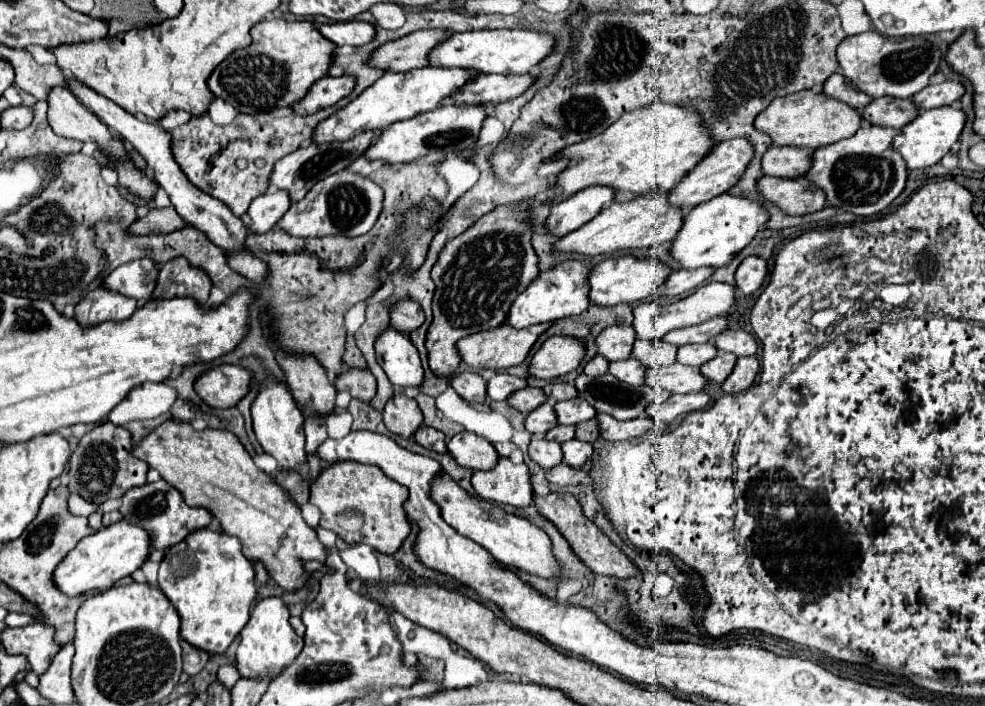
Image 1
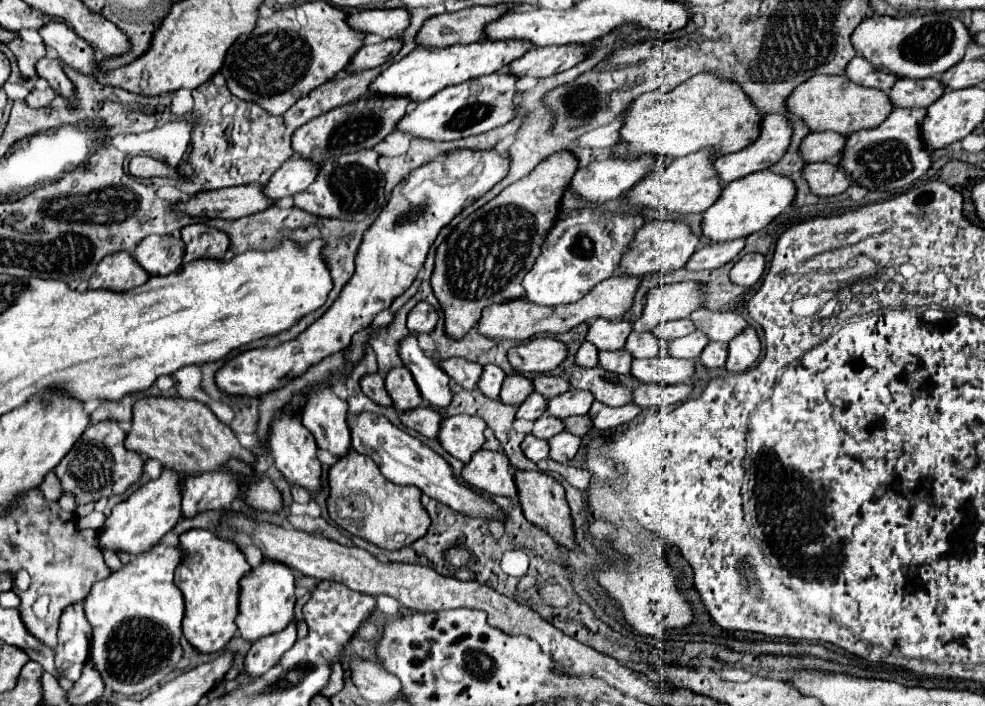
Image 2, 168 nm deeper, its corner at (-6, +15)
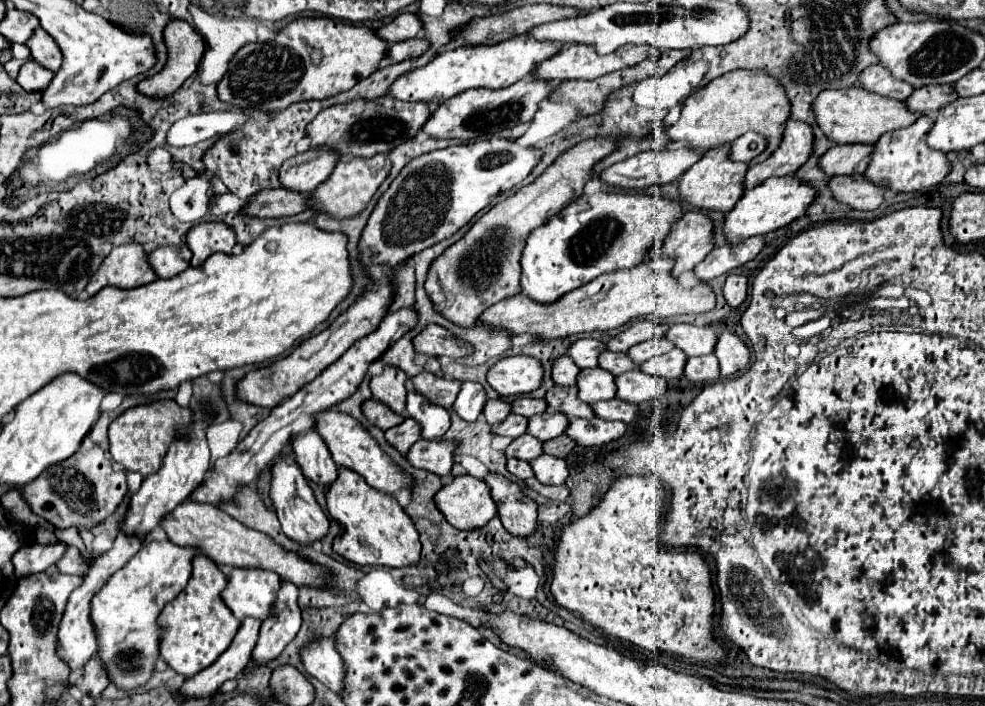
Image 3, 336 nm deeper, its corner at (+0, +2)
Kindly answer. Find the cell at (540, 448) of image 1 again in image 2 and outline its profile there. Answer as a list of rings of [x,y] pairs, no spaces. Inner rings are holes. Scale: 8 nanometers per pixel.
[[[527,434],[525,440],[523,440],[523,452],[529,460],[533,462],[539,462],[543,458],[549,456],[549,448],[547,448],[547,440],[539,440],[537,436],[531,436]]]

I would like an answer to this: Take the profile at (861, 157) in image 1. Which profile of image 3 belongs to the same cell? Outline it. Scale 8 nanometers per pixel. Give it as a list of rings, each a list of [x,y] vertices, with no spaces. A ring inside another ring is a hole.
[[[923,115],[905,129],[885,133],[875,143],[875,151],[873,151],[873,157],[871,157],[871,163],[865,171],[865,175],[873,183],[887,185],[893,191],[919,191],[925,187],[939,185],[949,175],[951,163],[945,153],[937,153],[935,149],[929,149],[929,145],[925,145],[925,133],[929,133],[931,123],[933,123],[933,119]]]

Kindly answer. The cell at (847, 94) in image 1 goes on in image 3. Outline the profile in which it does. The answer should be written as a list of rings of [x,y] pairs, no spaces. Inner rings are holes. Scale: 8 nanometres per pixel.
[[[871,65],[867,67],[861,77],[859,77],[863,89],[871,91],[871,93],[879,93],[879,95],[885,95],[885,97],[893,97],[893,99],[899,99],[899,101],[905,101],[911,93],[913,93],[913,85],[901,81],[901,79],[895,79],[883,65]]]

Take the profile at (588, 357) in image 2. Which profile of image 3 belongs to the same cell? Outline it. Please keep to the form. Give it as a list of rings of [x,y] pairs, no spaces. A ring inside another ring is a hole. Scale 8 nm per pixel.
[[[567,355],[557,357],[557,359],[553,361],[551,379],[553,379],[557,385],[565,385],[565,387],[575,385],[575,377],[577,377],[577,373],[579,373],[579,367],[577,367]]]

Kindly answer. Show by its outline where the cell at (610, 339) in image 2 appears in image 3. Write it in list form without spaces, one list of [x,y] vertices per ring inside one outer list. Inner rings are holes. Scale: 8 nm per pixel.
[[[579,339],[567,349],[567,355],[575,361],[575,365],[579,369],[585,369],[585,367],[595,367],[597,365],[597,357],[599,357],[601,351],[605,351],[605,343],[603,341]]]

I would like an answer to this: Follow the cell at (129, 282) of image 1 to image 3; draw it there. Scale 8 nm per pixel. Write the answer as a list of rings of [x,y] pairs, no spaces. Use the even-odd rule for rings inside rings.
[[[175,245],[175,247],[157,247],[149,255],[149,263],[153,265],[157,277],[169,279],[179,275],[189,267],[191,251],[187,245]]]

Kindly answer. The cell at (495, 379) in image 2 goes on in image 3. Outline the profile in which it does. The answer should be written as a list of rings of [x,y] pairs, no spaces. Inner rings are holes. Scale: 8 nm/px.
[[[463,383],[451,411],[455,411],[463,421],[475,421],[485,405],[487,397],[485,397],[485,389],[479,383]]]

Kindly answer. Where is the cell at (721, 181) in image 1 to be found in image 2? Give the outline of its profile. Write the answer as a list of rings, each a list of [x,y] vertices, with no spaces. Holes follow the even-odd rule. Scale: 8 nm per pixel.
[[[765,114],[759,124],[759,136],[747,148],[735,154],[725,154],[713,162],[713,168],[723,184],[747,174],[771,168],[787,150],[791,126],[781,114]]]

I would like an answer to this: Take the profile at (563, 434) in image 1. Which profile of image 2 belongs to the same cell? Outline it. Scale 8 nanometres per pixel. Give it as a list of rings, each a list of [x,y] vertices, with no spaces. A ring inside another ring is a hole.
[[[543,414],[539,420],[535,420],[535,426],[531,430],[537,438],[551,438],[559,432],[563,432],[563,420],[555,420],[553,416]]]

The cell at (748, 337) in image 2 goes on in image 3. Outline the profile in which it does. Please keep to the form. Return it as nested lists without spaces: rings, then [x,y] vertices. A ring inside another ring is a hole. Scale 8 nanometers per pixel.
[[[721,331],[717,335],[717,345],[713,355],[719,359],[719,371],[723,377],[739,373],[749,363],[749,349],[743,345],[743,341],[737,335],[729,331]]]

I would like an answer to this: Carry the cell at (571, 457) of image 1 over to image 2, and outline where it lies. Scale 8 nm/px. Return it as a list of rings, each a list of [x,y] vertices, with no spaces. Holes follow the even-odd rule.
[[[561,432],[549,440],[549,446],[551,446],[549,458],[557,460],[561,464],[567,464],[577,454],[577,450],[581,446],[581,436],[575,436],[571,432]]]

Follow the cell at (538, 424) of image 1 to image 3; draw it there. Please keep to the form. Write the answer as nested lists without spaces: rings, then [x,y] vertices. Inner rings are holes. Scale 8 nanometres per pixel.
[[[511,413],[501,425],[497,425],[497,427],[493,429],[493,433],[495,433],[495,435],[505,435],[505,437],[515,439],[515,437],[523,435],[525,429],[527,429],[527,419],[521,417],[521,415],[513,415],[513,413]]]

